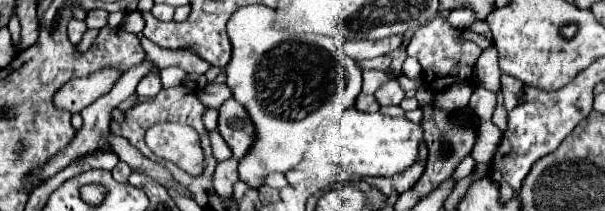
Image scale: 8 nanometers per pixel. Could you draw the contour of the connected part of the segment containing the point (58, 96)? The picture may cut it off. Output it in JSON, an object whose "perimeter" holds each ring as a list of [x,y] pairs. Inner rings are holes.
{"perimeter":[[[105,69],[89,77],[71,79],[59,91],[55,91],[53,105],[69,113],[79,113],[83,107],[87,107],[97,97],[101,97],[105,91],[109,91],[109,87],[119,79],[119,75],[121,75],[119,71]]]}

